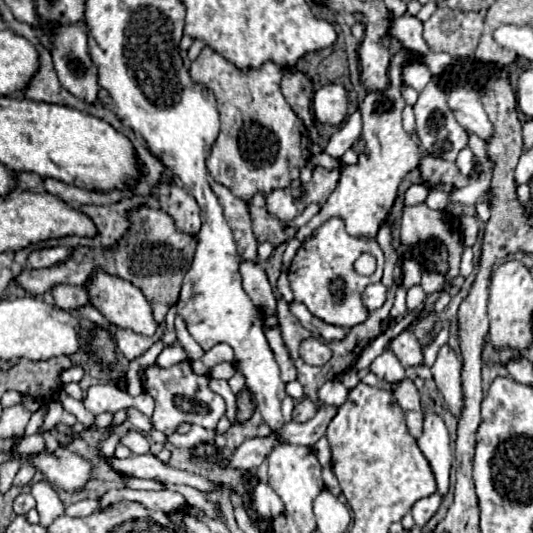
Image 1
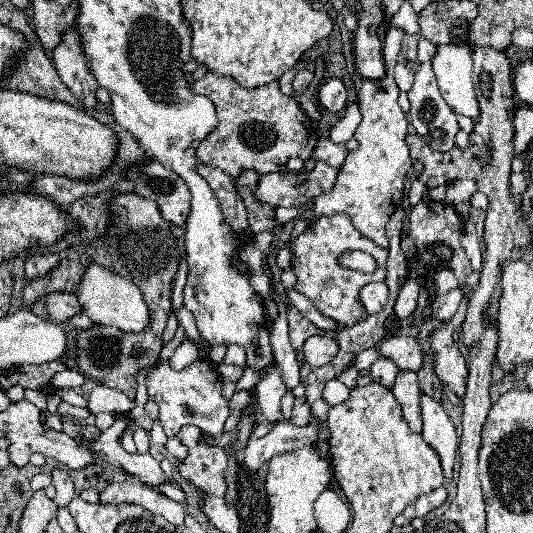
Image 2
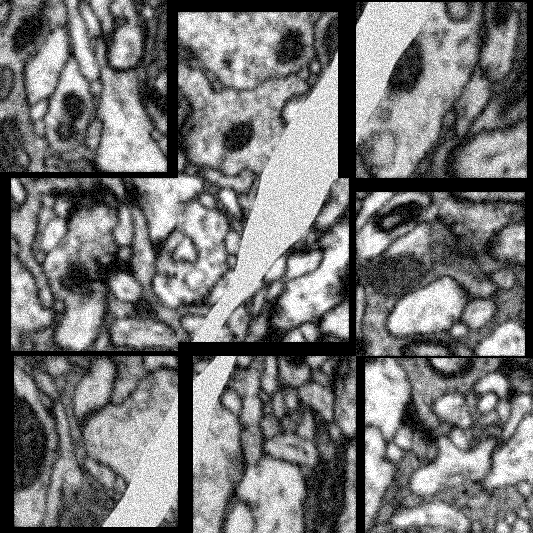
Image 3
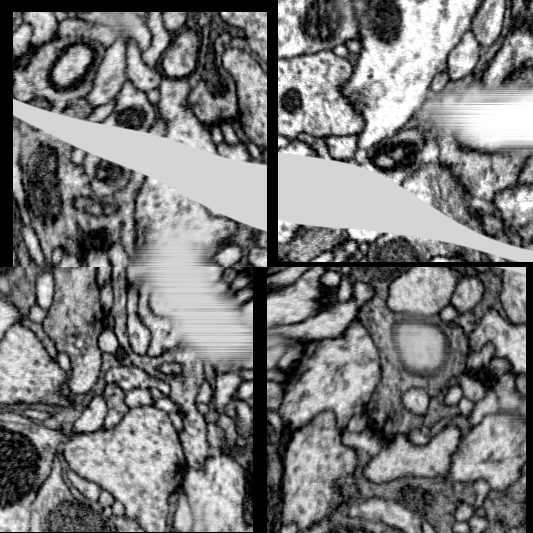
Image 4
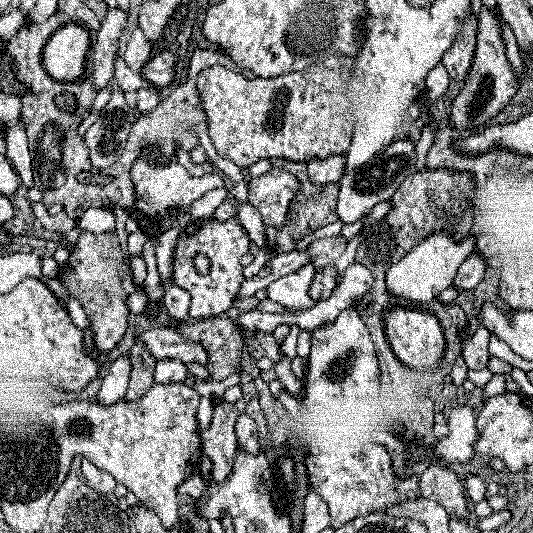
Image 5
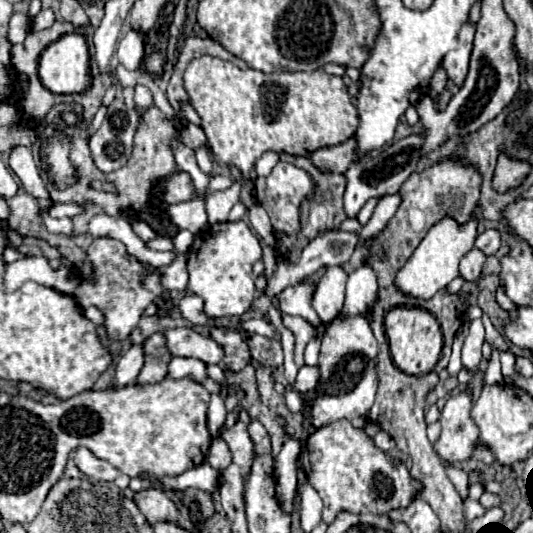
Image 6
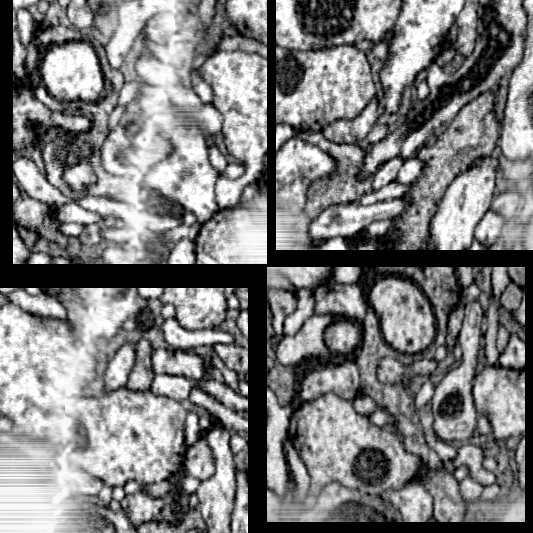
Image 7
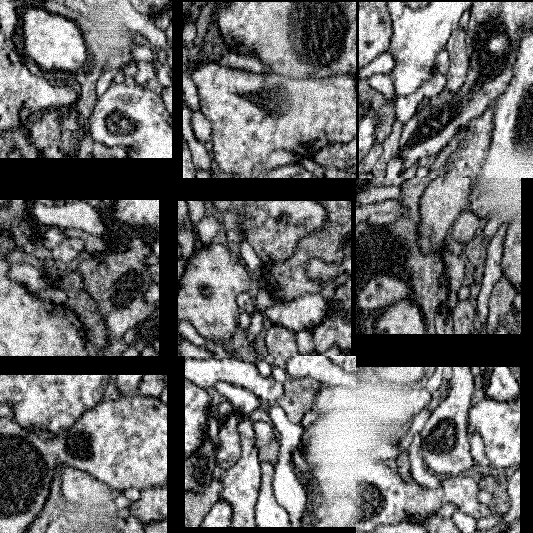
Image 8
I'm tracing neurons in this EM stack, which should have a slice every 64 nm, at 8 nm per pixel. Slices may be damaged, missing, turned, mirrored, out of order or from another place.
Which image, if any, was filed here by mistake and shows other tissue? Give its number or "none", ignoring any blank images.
none

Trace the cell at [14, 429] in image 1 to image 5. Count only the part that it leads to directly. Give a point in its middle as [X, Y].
[513, 427]

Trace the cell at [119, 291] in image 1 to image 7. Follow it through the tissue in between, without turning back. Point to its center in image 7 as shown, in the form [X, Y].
[467, 199]

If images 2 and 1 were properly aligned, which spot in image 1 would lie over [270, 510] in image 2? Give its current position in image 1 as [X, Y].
[274, 504]

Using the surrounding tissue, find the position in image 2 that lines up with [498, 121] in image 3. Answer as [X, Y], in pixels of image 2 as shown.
[51, 95]

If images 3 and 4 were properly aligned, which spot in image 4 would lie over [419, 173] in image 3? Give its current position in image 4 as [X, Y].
[406, 132]

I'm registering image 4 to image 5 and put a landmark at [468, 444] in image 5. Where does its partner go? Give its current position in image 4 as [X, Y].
[450, 459]

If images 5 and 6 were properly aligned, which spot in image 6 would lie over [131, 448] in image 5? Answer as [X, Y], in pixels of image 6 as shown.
[136, 442]

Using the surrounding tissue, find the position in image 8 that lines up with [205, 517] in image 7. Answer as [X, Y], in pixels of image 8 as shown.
[229, 501]

